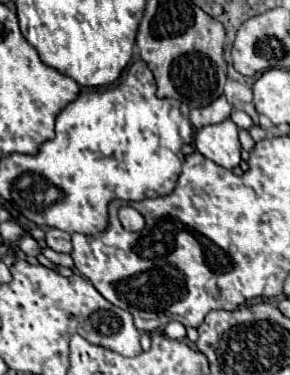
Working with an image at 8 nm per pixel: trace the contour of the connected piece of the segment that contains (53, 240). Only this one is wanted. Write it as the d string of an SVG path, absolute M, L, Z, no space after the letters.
M48 228L48 232L46 232L46 244L52 250L56 250L56 252L66 252L66 254L72 252L70 234L68 232L62 232L58 228Z

